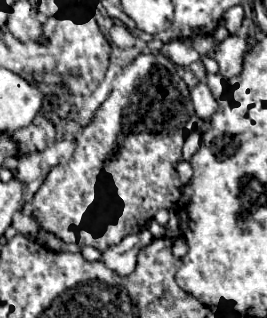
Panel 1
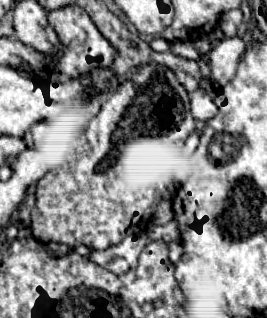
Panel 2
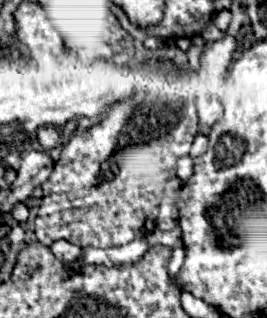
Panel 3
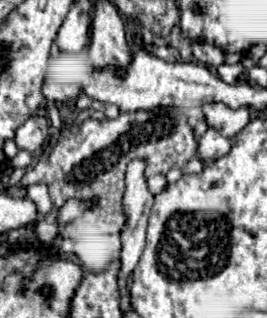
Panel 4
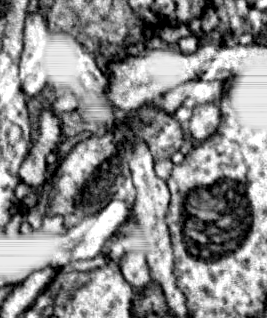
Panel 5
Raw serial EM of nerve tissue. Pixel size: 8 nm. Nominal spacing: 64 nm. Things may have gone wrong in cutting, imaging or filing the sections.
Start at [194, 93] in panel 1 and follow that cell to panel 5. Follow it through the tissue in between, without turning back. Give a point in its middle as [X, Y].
[206, 117]

